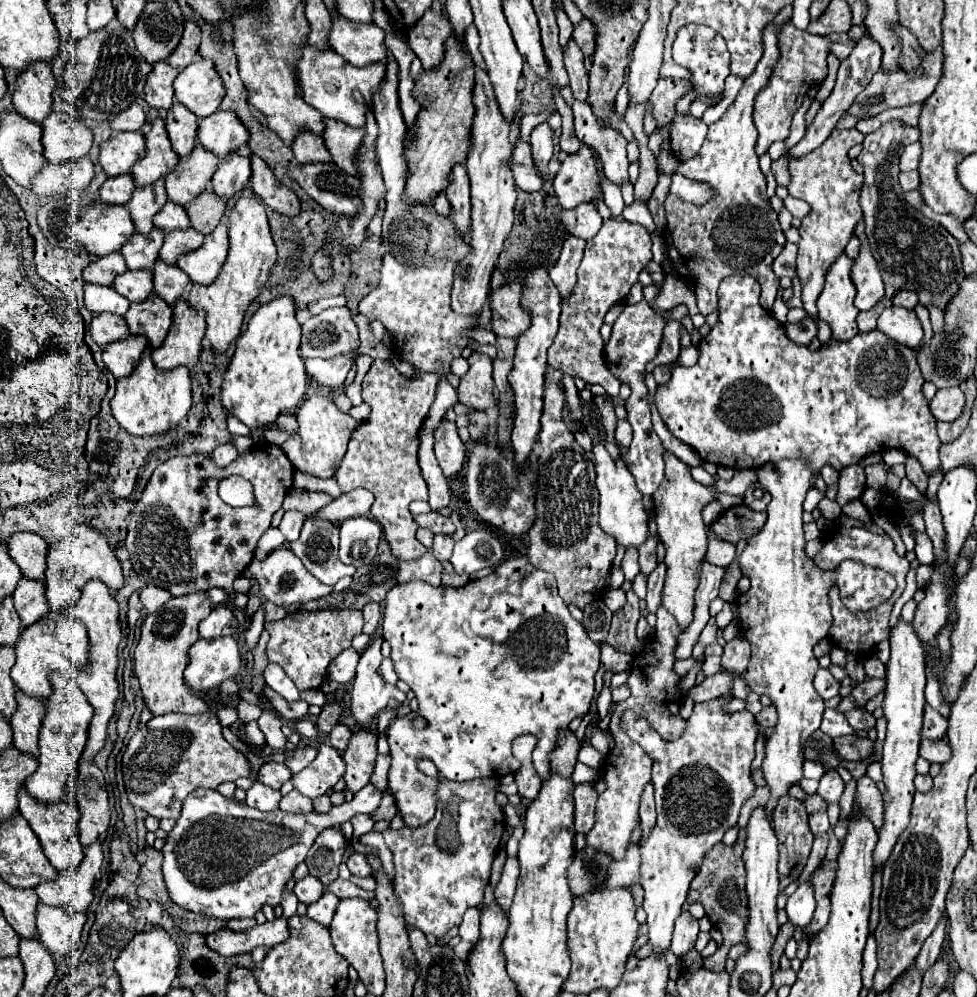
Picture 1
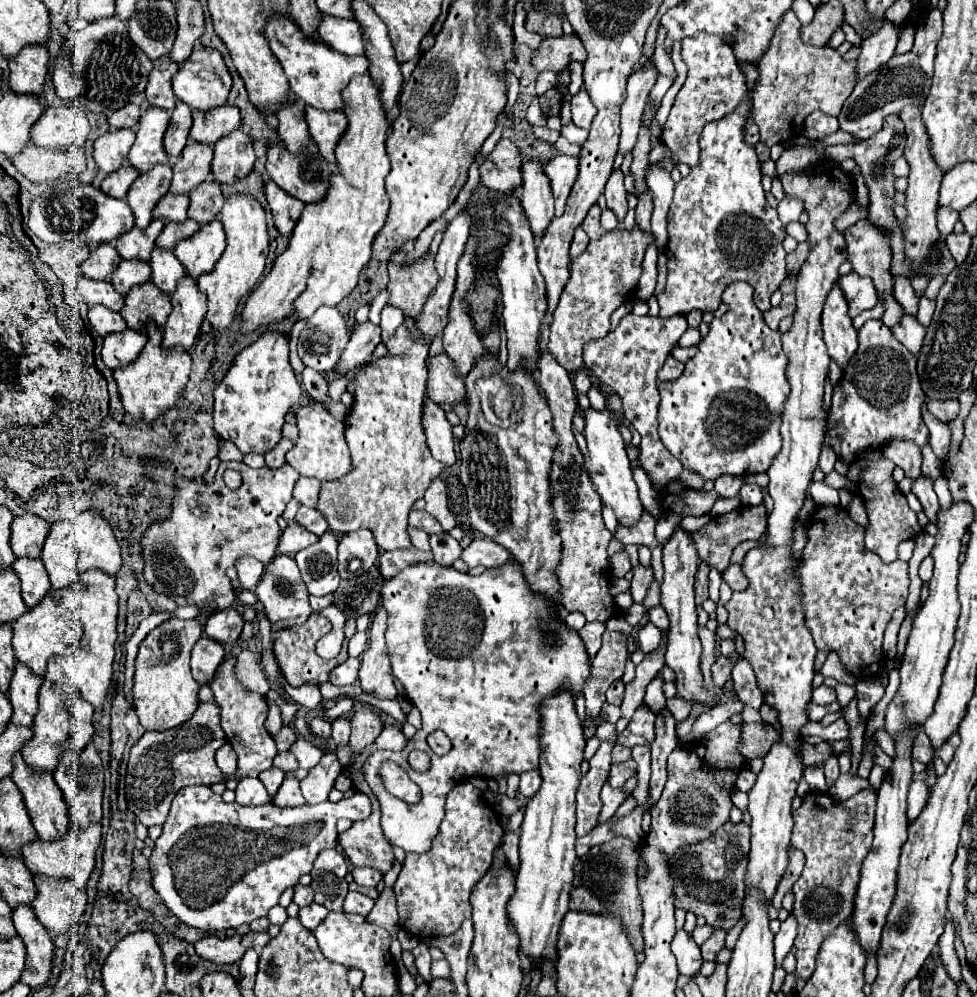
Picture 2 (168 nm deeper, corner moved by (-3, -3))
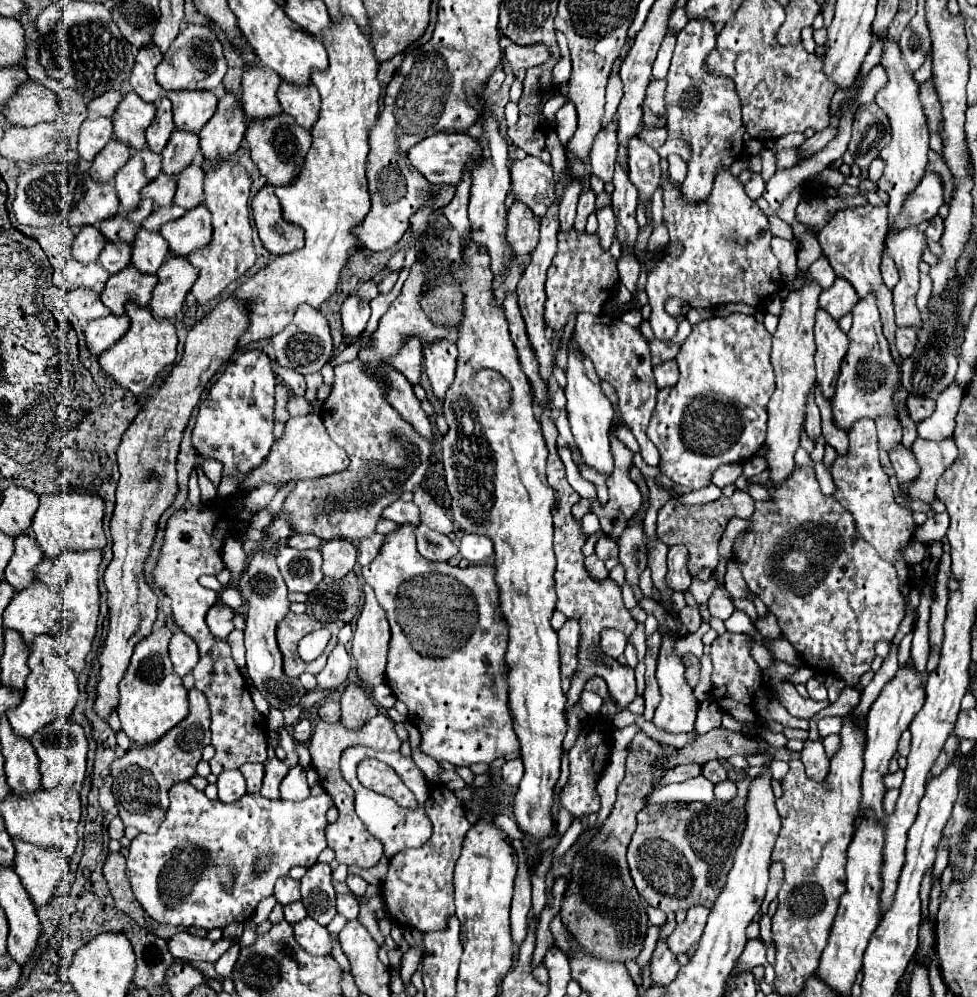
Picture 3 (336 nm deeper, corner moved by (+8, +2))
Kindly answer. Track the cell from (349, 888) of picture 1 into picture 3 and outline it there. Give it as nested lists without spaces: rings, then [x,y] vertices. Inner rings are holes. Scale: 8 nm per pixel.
[[[337,894],[337,912],[349,920],[359,916],[359,902],[353,894]]]

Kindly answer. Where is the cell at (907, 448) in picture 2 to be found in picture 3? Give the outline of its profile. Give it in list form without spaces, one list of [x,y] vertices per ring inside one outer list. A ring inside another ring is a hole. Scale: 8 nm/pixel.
[[[879,418],[877,434],[879,434],[879,446],[885,452],[891,452],[891,450],[895,450],[895,446],[901,444],[903,428],[899,422],[895,422],[895,418]]]

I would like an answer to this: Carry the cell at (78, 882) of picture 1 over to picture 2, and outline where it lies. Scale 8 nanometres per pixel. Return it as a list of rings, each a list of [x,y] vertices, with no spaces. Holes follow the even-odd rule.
[[[72,823],[70,831],[56,841],[38,839],[34,843],[26,843],[24,861],[34,875],[44,873],[44,875],[58,877],[58,879],[70,877],[78,889],[86,889],[88,877],[94,869],[94,857],[96,857],[98,845],[100,845],[100,823],[92,823],[90,827],[78,827],[76,823]]]

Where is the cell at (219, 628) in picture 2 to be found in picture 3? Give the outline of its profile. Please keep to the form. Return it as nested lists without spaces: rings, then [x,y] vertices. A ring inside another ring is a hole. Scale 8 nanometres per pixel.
[[[215,604],[207,612],[207,626],[213,636],[217,638],[227,638],[229,632],[233,630],[233,610],[225,604]]]

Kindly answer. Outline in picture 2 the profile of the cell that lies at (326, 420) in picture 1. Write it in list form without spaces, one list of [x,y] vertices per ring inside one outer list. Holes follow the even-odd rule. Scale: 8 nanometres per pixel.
[[[308,403],[298,409],[296,425],[300,437],[292,451],[286,453],[286,463],[294,467],[302,477],[316,477],[320,481],[334,481],[352,471],[350,453],[344,439],[344,423],[334,419],[320,403]]]

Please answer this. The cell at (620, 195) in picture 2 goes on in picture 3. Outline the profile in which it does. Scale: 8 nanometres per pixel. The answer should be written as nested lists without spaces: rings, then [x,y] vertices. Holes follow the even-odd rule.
[[[611,206],[599,208],[597,210],[597,218],[599,218],[599,230],[597,230],[597,234],[601,236],[603,248],[609,250],[609,246],[613,242],[613,236],[615,236],[615,216],[613,216]]]

